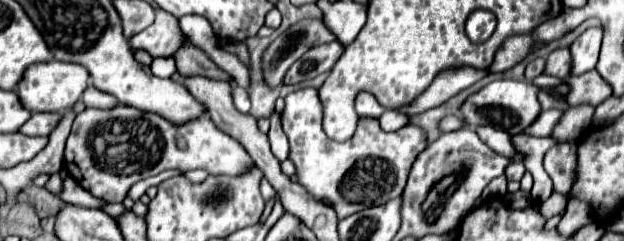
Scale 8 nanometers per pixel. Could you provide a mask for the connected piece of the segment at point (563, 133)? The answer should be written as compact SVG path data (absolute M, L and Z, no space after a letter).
M578 105L578 107L568 107L564 117L560 119L560 123L556 125L552 137L556 137L560 143L574 143L576 137L580 137L594 115L594 107L592 105Z

